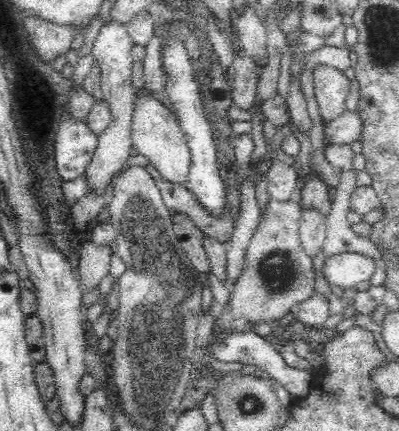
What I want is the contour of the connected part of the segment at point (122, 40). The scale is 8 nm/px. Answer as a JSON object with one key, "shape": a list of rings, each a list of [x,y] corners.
{"shape":[[[110,19],[100,27],[92,45],[93,58],[95,58],[97,66],[100,68],[104,103],[109,107],[112,116],[109,127],[99,135],[97,148],[86,165],[88,187],[91,190],[97,190],[97,192],[105,190],[107,183],[111,181],[111,177],[117,175],[123,169],[123,165],[129,157],[129,150],[133,147],[130,128],[137,92],[132,87],[131,82],[132,68],[135,63],[130,53],[133,44],[131,36],[126,30],[126,24]]]}

